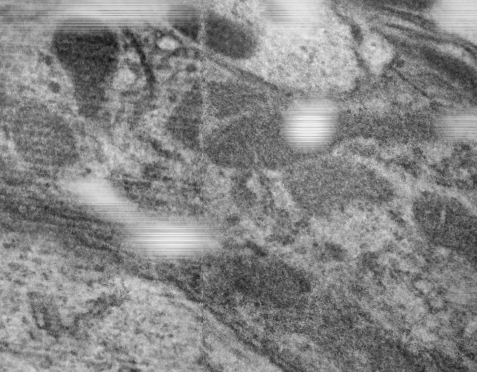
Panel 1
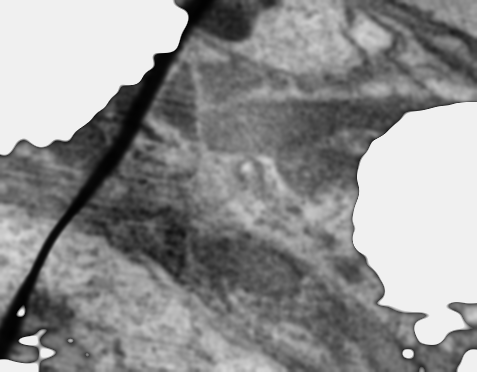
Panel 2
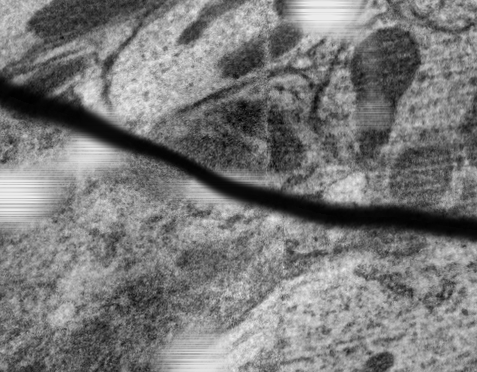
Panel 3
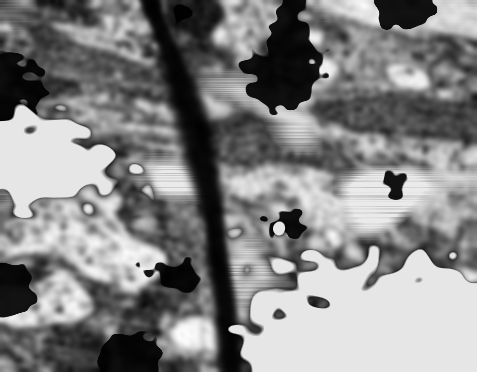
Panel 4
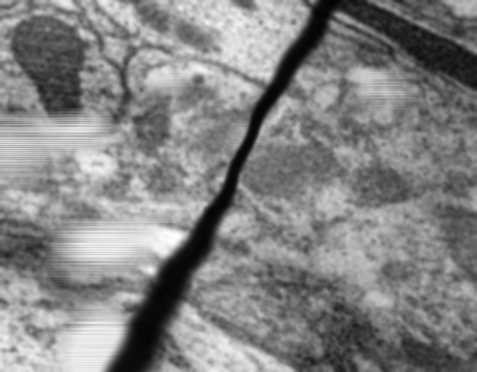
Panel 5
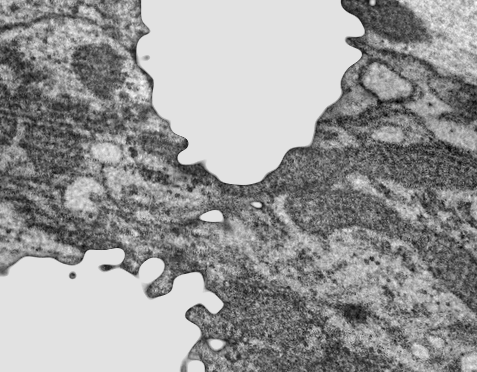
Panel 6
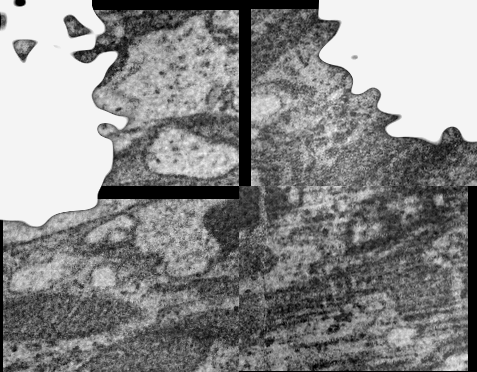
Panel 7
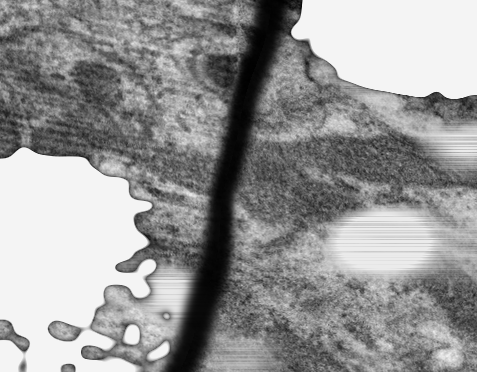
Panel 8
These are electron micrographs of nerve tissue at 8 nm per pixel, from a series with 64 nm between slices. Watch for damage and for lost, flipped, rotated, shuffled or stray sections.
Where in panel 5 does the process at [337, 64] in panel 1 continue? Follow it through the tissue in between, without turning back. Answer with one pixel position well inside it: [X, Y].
[197, 10]

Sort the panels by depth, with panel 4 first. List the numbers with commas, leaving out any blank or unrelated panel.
4, 7, 8, 6, 2, 1, 3, 5

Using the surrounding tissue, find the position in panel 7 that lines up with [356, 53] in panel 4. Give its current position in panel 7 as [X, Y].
[80, 252]

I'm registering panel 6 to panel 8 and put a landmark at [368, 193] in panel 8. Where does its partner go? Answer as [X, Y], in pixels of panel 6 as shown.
[403, 195]

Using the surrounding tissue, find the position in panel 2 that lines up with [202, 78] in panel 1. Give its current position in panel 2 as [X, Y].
[190, 59]

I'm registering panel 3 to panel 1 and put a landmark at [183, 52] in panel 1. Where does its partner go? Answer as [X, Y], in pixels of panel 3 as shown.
[286, 71]

